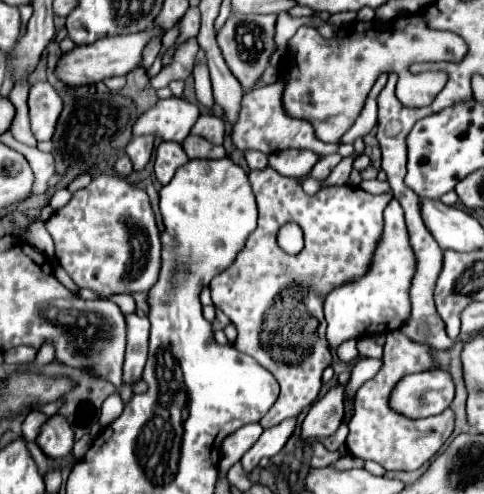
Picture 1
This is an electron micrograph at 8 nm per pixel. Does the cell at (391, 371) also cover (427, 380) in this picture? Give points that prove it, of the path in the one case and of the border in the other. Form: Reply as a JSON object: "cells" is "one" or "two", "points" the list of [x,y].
{"cells":"two","points":[[435,368],[404,375],[395,384],[395,387],[392,387],[391,395],[388,395],[388,405],[393,412],[401,415]]}

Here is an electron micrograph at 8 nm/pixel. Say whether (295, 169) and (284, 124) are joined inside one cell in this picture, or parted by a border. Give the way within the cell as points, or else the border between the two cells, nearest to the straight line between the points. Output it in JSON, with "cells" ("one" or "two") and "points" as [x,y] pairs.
{"cells":"two","points":[[268,155],[274,154],[275,152],[280,152],[281,150],[305,149],[315,151],[322,157]]}

